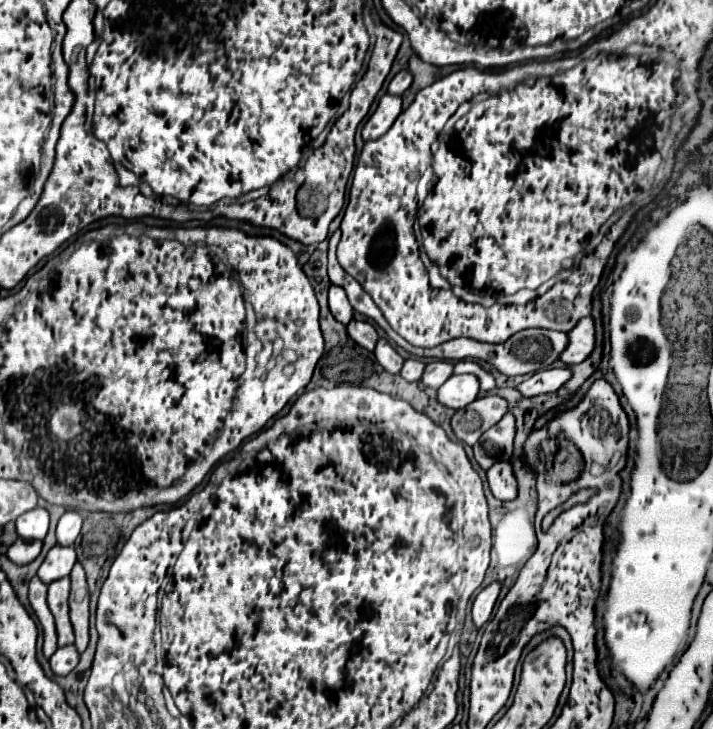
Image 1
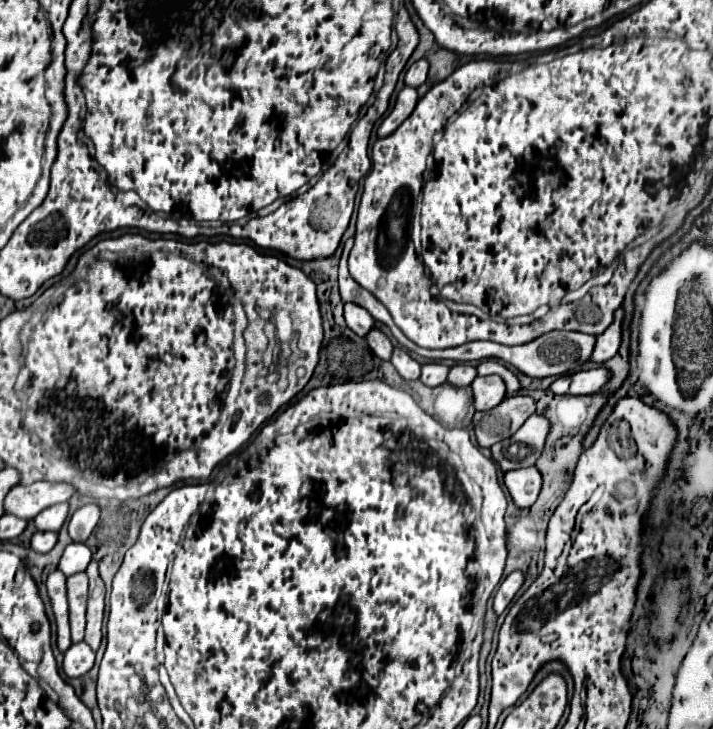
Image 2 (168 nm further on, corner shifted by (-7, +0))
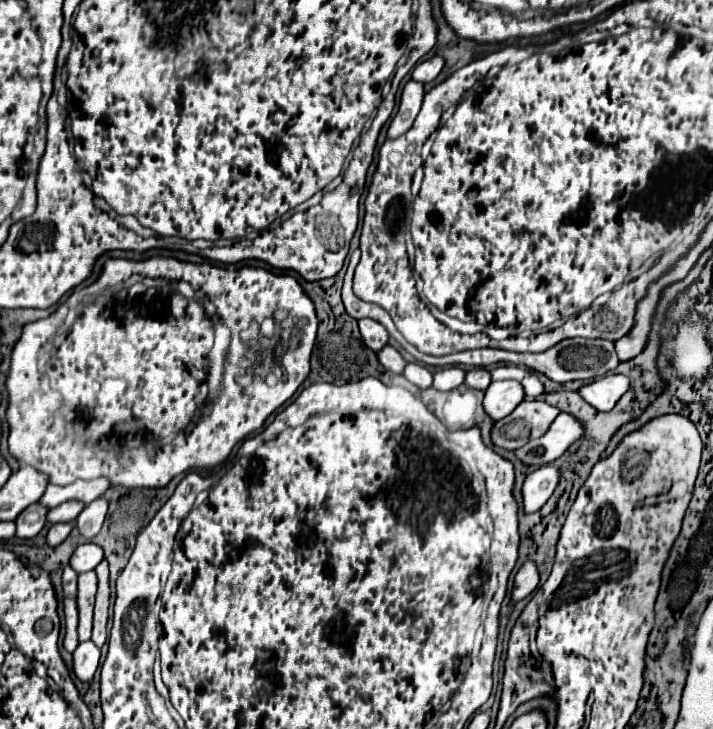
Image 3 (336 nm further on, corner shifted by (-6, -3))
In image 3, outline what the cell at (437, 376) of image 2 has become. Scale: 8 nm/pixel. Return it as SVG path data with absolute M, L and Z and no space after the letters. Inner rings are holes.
M458 366L444 368L444 370L438 370L434 374L434 388L442 390L442 392L454 390L454 388L464 384L464 378L466 378L466 372L462 368L458 368Z

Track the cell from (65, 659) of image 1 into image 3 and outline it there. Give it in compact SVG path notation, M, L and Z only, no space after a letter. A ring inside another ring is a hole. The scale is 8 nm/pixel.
M92 640L82 642L74 652L74 674L82 682L90 682L96 674L98 662L100 662L100 648Z

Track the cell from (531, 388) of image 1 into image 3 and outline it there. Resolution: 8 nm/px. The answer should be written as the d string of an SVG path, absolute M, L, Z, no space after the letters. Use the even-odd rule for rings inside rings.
M610 374L600 380L594 380L592 384L586 384L578 390L578 394L592 404L600 412L608 412L616 406L616 402L630 390L628 376L622 374Z

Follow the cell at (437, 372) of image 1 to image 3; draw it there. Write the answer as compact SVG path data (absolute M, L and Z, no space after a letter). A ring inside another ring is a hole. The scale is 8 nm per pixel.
M476 368L476 370L470 370L466 374L466 386L470 388L476 388L476 390L486 390L490 386L492 378L490 378L490 372L486 368Z

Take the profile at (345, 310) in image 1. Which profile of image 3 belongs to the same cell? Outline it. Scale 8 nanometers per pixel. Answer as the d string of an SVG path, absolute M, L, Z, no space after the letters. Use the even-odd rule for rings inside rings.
M366 318L366 320L360 320L358 322L360 326L360 332L362 332L362 338L364 338L364 344L374 350L374 352L380 352L386 344L388 344L388 332L382 324Z

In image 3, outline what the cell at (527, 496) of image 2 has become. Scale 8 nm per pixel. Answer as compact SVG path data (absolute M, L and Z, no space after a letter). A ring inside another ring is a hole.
M546 464L526 476L522 494L524 494L524 510L526 512L538 512L548 498L554 494L556 486L560 482L560 470L552 464Z

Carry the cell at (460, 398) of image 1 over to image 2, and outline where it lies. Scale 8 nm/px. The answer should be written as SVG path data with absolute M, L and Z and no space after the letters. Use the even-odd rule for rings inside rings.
M497 375L475 377L473 383L471 383L471 389L473 389L473 407L477 411L493 409L505 397L503 379L497 377Z

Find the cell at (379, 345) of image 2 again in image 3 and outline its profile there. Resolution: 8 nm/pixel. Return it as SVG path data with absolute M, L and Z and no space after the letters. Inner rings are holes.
M386 346L382 352L378 352L378 358L382 362L382 366L390 372L396 372L396 374L402 374L404 368L406 368L406 360L400 356L398 350L394 350L392 346Z

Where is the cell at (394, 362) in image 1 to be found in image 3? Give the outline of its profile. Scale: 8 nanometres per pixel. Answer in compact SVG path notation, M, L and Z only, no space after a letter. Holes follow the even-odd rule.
M408 364L404 376L406 376L412 384L416 384L420 390L430 388L430 386L432 386L432 380L434 380L434 378L432 378L432 372L430 372L428 368L420 366L420 364Z

